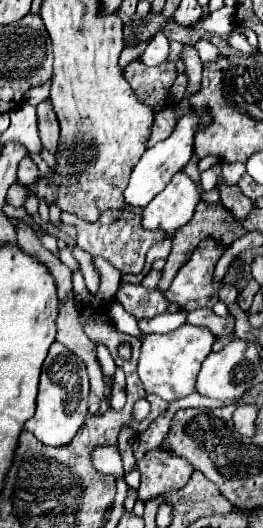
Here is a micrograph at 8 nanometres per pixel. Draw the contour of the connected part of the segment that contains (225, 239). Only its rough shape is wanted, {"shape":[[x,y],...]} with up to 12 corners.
{"shape":[[196,205],[188,227],[174,233],[162,269],[168,291],[178,269],[204,239],[230,247],[246,229],[222,205]]}

